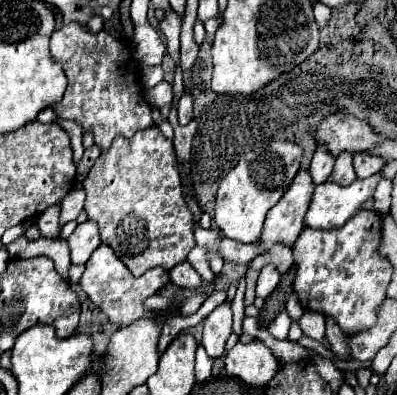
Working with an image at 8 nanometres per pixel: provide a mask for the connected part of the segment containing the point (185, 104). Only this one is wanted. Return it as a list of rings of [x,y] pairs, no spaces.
[[[184,91],[182,101],[177,106],[178,122],[180,125],[188,125],[192,121],[192,95]]]

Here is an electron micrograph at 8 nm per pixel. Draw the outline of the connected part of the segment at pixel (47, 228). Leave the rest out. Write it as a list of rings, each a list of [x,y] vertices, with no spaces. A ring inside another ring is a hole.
[[[52,205],[44,213],[38,215],[36,227],[40,229],[42,237],[54,239],[58,235],[58,217],[60,217],[60,205]]]

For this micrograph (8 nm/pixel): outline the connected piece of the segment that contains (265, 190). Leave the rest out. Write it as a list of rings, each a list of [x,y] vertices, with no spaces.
[[[276,141],[266,151],[250,151],[222,181],[216,193],[214,221],[218,229],[228,237],[242,243],[254,243],[264,227],[266,213],[286,193],[292,179],[300,169],[302,149],[288,141]]]

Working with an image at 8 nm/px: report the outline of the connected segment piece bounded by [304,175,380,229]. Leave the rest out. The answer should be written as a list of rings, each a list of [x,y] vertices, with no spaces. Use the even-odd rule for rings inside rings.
[[[380,175],[368,177],[368,179],[356,179],[348,187],[340,187],[338,183],[330,183],[330,181],[316,185],[308,213],[304,217],[304,227],[310,227],[310,229],[338,229],[338,227],[342,227],[360,209],[360,205],[372,197],[378,181],[380,181]]]

